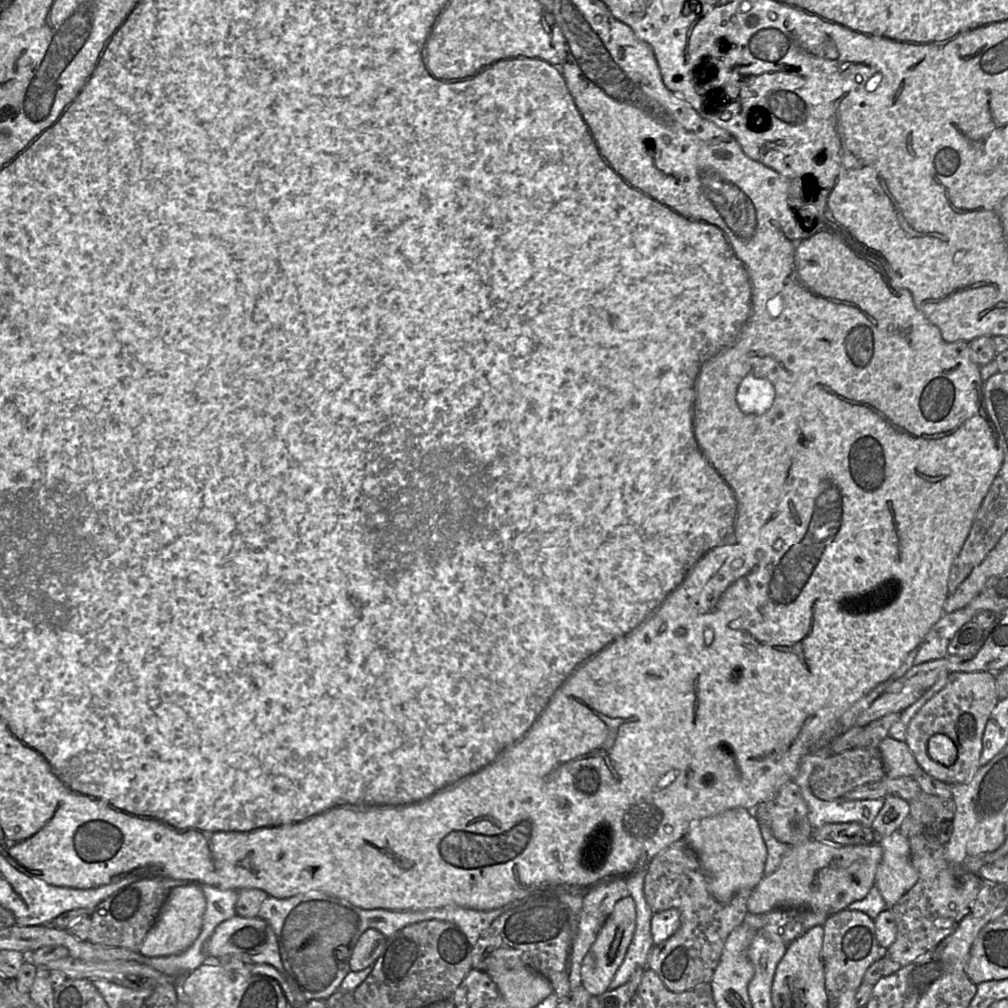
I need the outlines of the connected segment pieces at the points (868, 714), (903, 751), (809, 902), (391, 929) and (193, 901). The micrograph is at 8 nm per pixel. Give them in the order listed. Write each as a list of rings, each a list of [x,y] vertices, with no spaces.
[[[904,687],[898,693],[884,693],[857,717],[854,726],[864,728],[888,714],[901,713],[920,699],[924,692],[915,687]]]
[[[886,737],[881,741],[878,749],[886,777],[913,777],[920,768],[905,742]]]
[[[809,840],[790,846],[778,869],[764,875],[753,888],[747,901],[748,913],[761,915],[775,909],[802,908],[832,916],[867,896],[875,886],[882,856],[878,843],[843,846]]]
[[[308,892],[286,899],[268,896],[260,906],[258,916],[272,927],[279,946],[286,975],[305,999],[327,1001],[337,992],[351,971],[350,959],[354,948],[365,931],[375,929],[387,939],[400,929],[426,920],[440,920],[456,925],[466,936],[470,946],[475,946],[480,936],[499,916],[524,904],[526,900],[509,903],[503,907],[479,911],[448,906],[424,911],[366,910],[348,901],[321,892]]]
[[[177,886],[170,890],[161,910],[148,933],[139,952],[146,957],[177,955],[187,950],[198,938],[206,900],[203,892],[196,886]]]

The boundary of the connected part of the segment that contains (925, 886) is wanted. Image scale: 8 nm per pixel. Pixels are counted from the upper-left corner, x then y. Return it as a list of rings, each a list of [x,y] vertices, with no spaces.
[[[922,834],[912,837],[909,842],[912,864],[917,870],[919,878],[917,883],[892,908],[888,908],[894,916],[897,935],[894,943],[887,948],[887,953],[883,958],[883,977],[890,976],[914,962],[918,957],[936,947],[944,938],[951,935],[957,929],[961,920],[970,913],[979,892],[987,882],[979,875],[950,863],[945,857],[945,846],[928,841]]]

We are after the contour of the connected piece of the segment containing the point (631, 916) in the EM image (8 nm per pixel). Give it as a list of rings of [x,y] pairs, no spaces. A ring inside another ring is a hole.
[[[631,896],[619,900],[601,928],[595,942],[584,956],[581,965],[582,987],[591,996],[596,996],[608,990],[616,971],[621,965],[636,928],[636,907]]]

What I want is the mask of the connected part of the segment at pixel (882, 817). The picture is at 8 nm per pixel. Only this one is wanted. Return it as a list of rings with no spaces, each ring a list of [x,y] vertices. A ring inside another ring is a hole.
[[[887,796],[883,807],[874,819],[871,829],[879,837],[889,836],[897,831],[905,818],[910,816],[910,805],[902,798]]]

